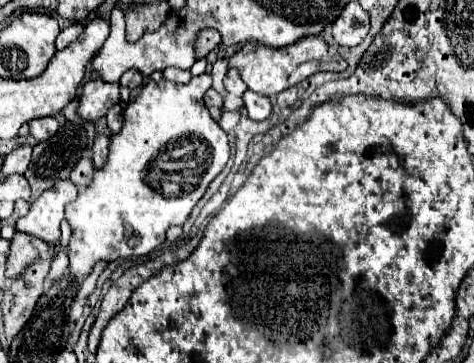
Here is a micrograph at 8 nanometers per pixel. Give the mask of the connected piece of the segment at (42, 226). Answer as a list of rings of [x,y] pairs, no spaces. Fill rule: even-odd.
[[[71,179],[59,181],[59,185],[43,191],[41,197],[31,203],[29,213],[17,221],[17,229],[43,239],[45,243],[57,243],[61,239],[59,225],[63,221],[63,209],[75,197],[75,183]]]

